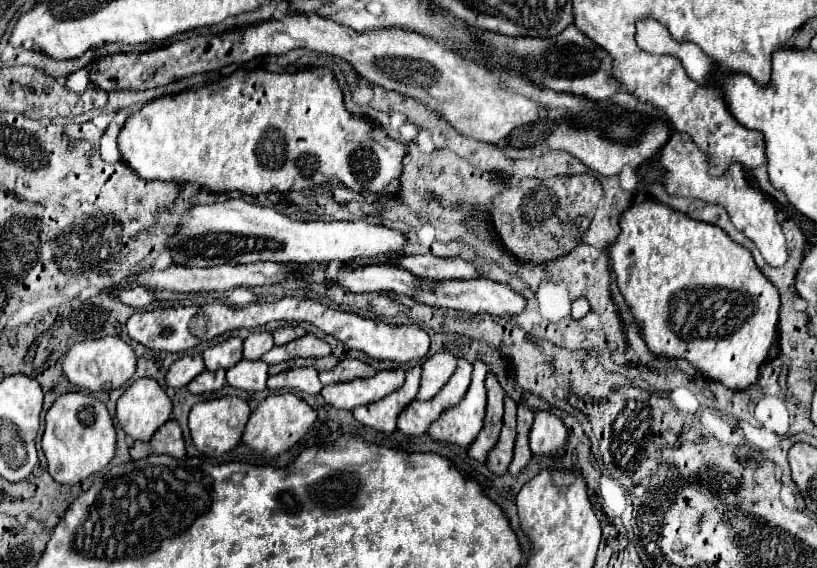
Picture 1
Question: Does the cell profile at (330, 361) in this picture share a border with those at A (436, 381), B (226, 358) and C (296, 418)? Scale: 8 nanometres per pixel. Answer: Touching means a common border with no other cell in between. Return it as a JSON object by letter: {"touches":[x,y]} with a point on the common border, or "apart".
{"A":"apart","B":"apart","C":"apart"}

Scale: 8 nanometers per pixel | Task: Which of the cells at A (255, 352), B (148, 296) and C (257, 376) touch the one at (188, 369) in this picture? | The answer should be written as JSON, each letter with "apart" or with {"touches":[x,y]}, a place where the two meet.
{"A":"apart","B":"apart","C":"apart"}

